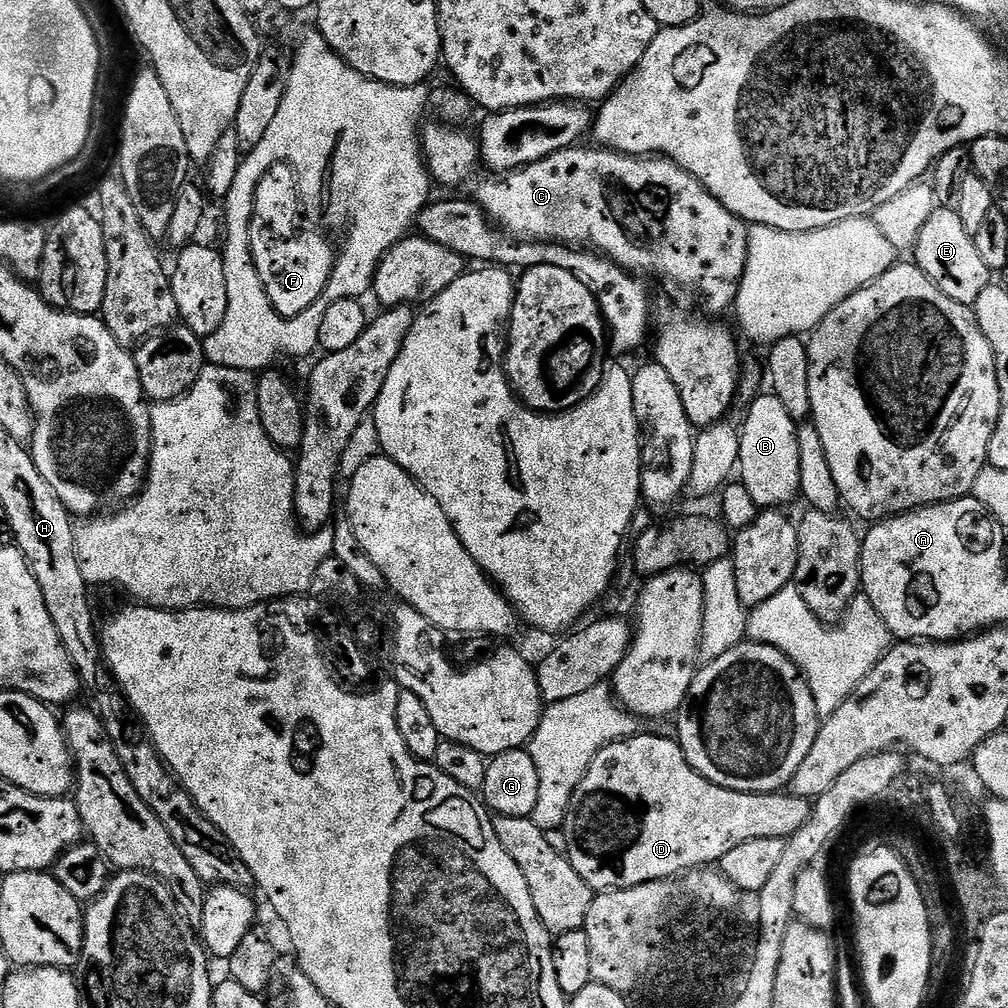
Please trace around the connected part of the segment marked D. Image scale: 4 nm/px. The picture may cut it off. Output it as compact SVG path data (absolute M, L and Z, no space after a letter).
M637 734L628 737L627 740L616 740L612 744L607 744L590 762L590 770L586 770L582 782L578 782L578 790L574 790L574 794L570 798L570 806L566 810L562 829L562 837L564 836L562 848L568 861L574 866L574 870L578 870L582 882L590 885L593 893L599 894L617 888L633 888L655 880L670 880L698 868L719 865L721 858L729 850L734 850L734 846L742 846L742 842L754 842L754 838L778 838L785 841L810 818L812 804L802 796L792 795L791 791L739 792L723 788L706 778L702 778L702 774L698 774L698 770L694 770L694 766L690 766L690 762L684 751L680 749L679 743L671 735L668 736Z

